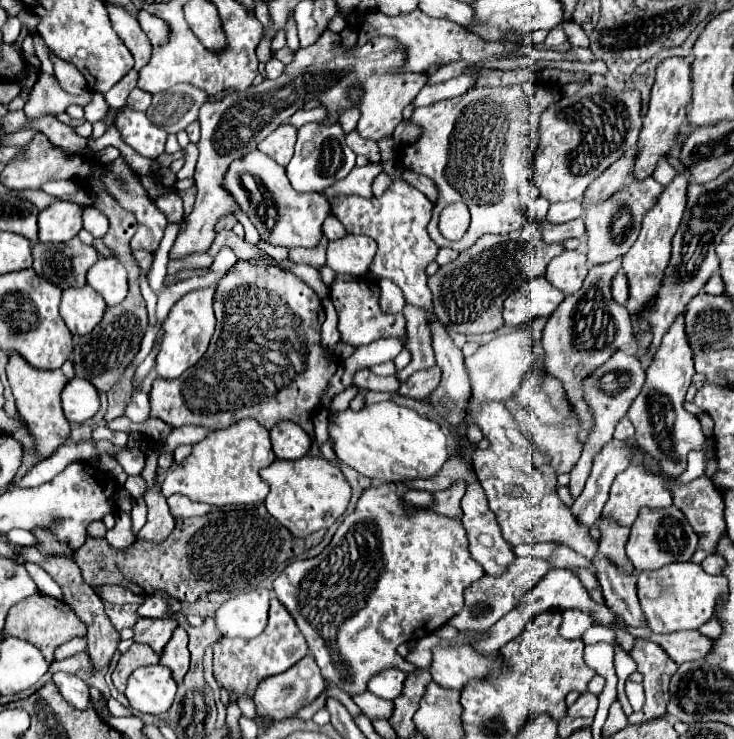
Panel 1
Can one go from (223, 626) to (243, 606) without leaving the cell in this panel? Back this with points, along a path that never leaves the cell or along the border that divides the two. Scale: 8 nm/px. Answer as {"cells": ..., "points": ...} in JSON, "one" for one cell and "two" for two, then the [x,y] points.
{"cells":"one","points":[[236,618]]}

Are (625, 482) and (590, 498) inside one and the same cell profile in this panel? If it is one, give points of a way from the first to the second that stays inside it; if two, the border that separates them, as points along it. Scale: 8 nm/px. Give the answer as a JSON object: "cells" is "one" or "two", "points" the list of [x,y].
{"cells":"two","points":[[600,519],[615,476],[626,470],[626,467],[630,464],[630,457],[636,448]]}

